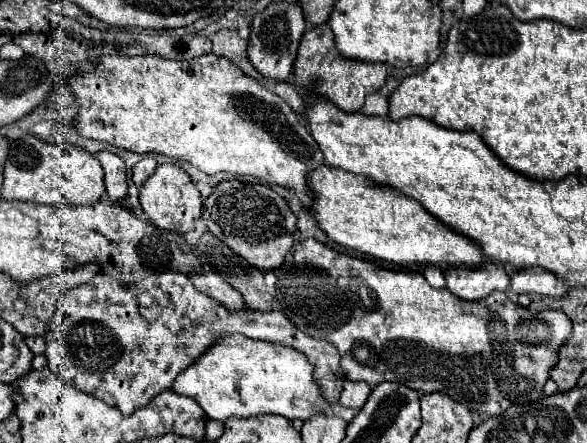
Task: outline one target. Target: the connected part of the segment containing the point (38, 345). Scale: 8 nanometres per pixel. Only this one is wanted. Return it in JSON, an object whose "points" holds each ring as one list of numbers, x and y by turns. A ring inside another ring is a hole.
{"points":[[33,335,33,337,25,337,25,343,34,355,43,355,45,353,45,341,43,335]]}

